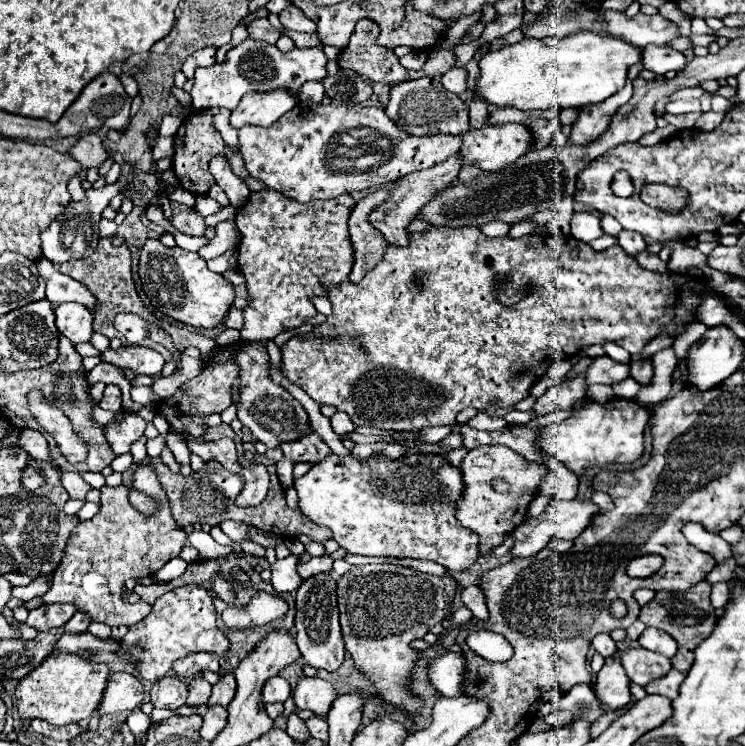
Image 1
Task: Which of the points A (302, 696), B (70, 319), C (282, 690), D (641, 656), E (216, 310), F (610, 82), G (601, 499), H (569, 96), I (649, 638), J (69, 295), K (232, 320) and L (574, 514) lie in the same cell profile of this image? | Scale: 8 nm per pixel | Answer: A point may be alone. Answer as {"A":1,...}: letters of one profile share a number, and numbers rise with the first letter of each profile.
{"A":1,"B":2,"C":3,"D":4,"E":5,"F":6,"G":7,"H":6,"I":8,"J":9,"K":10,"L":11}

